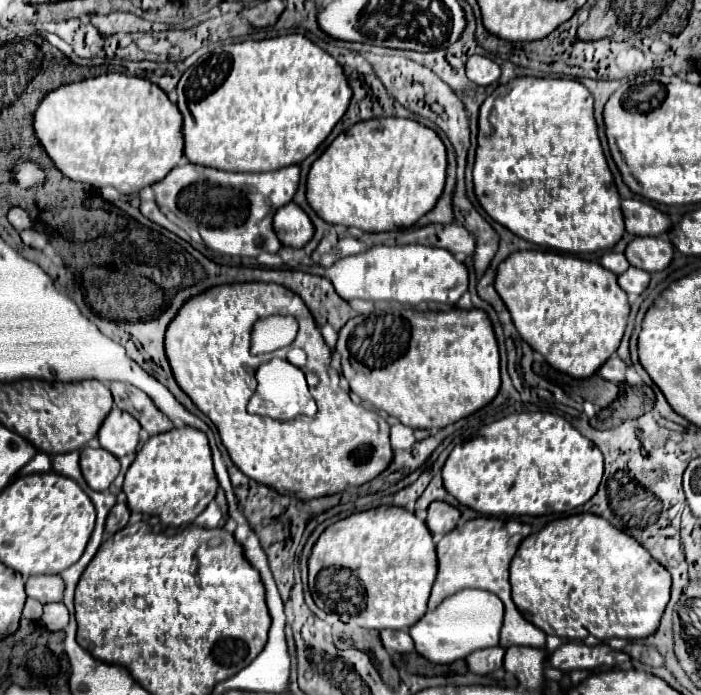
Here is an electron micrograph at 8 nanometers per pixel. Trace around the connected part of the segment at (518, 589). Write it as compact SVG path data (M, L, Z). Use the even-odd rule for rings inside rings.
M573 514L549 522L545 528L523 540L511 560L511 588L513 602L523 618L539 626L545 634L567 640L583 640L587 636L595 636L601 642L611 638L639 640L657 630L669 602L671 576L635 538L613 528L605 522L605 518L597 518L593 514Z

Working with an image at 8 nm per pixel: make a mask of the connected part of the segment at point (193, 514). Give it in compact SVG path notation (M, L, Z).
M173 428L151 436L137 452L123 482L123 494L131 512L157 516L165 526L181 526L193 522L219 488L213 472L211 448L207 436L197 428Z

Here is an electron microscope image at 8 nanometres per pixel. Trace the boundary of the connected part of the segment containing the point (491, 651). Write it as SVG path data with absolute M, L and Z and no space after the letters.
M493 646L493 648L485 648L469 654L465 662L469 666L469 672L473 674L491 674L503 666L503 656L505 656L505 650L501 646Z

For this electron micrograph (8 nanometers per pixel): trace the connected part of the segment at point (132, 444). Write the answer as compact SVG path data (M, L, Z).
M115 406L105 418L97 438L101 442L101 448L121 458L129 452L135 452L139 442L139 430L141 430L141 424L129 412L119 410Z

